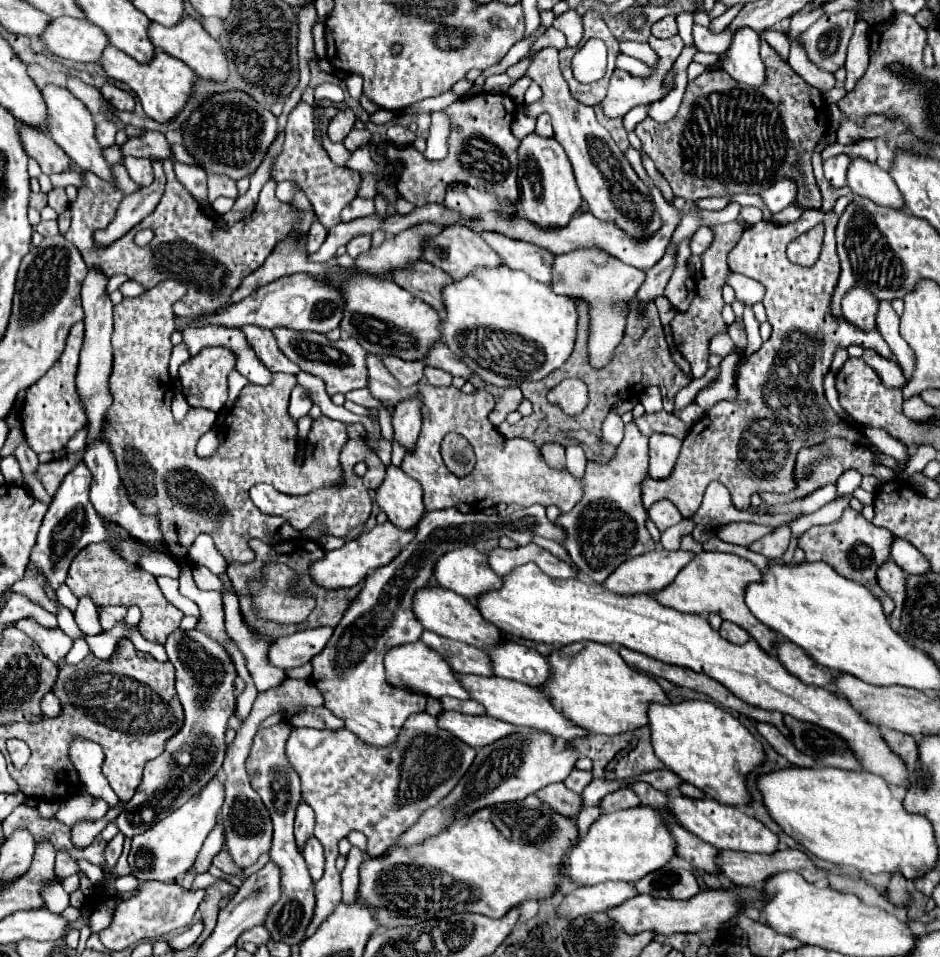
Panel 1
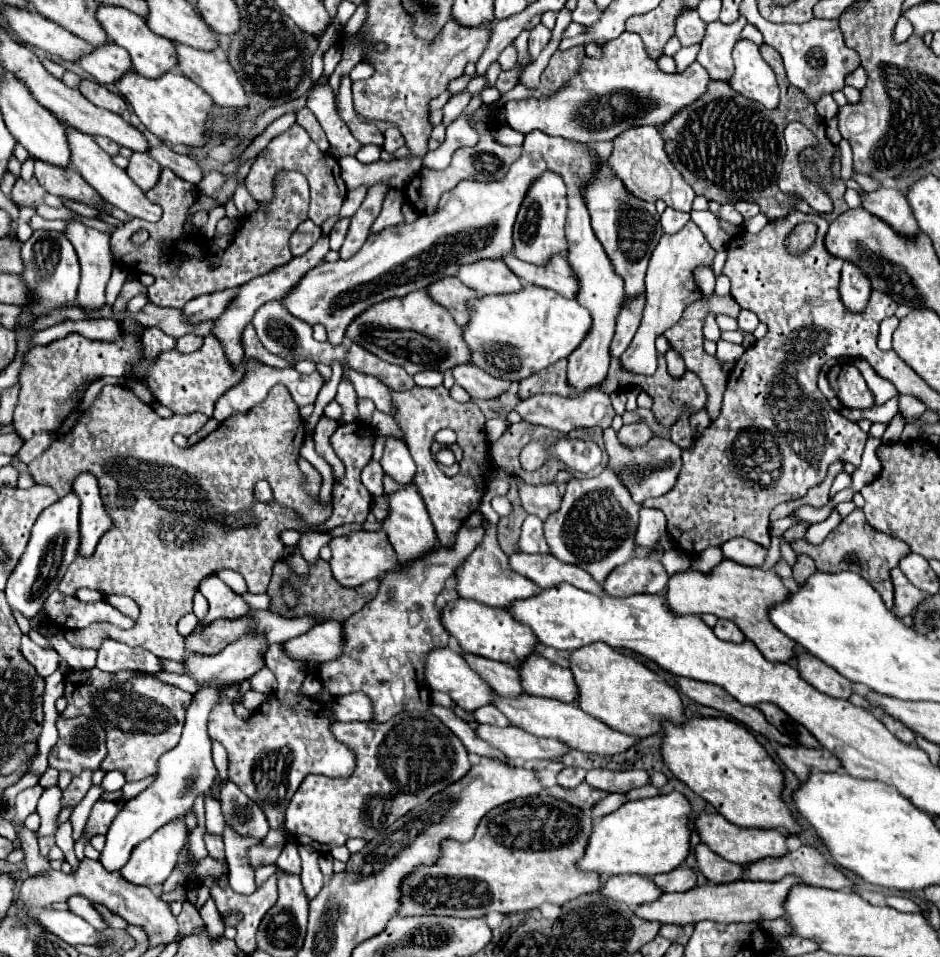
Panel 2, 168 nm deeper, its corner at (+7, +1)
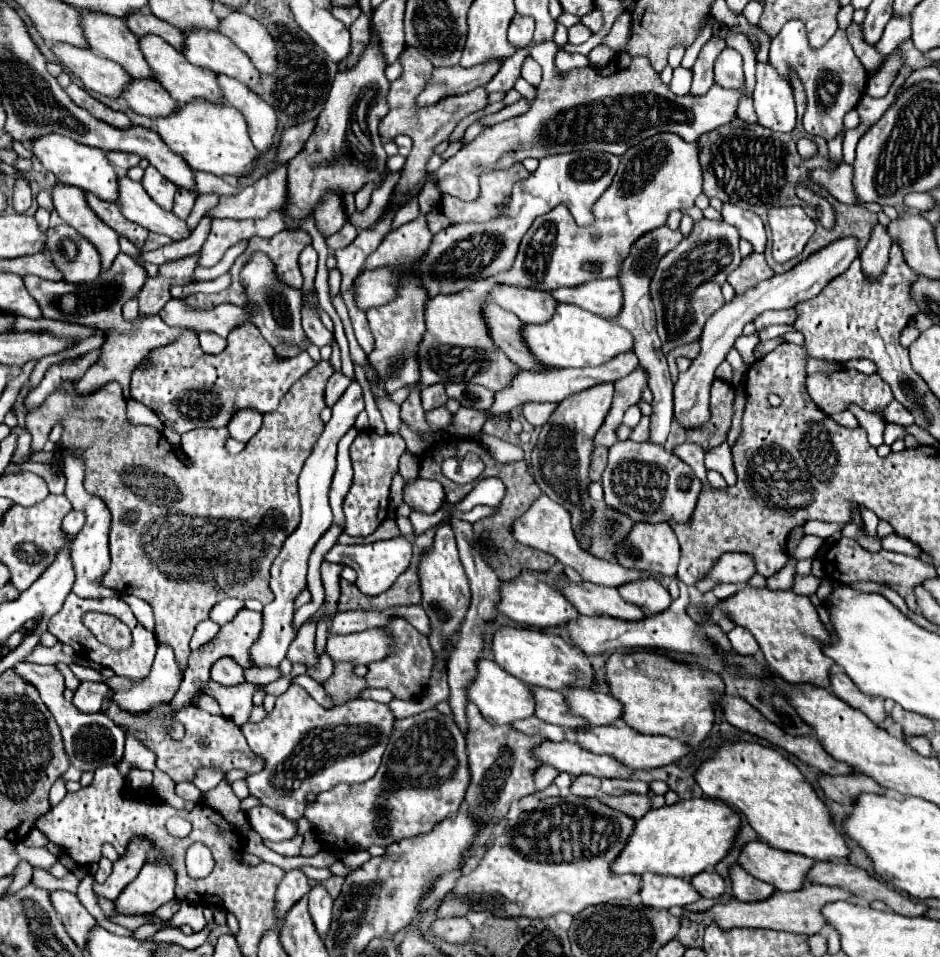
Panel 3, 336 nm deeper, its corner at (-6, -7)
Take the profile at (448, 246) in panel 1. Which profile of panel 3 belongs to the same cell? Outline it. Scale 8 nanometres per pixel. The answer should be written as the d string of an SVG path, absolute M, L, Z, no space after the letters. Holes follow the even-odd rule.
M494 284L490 300L508 312L514 312L522 322L546 322L558 304L548 292L510 284Z

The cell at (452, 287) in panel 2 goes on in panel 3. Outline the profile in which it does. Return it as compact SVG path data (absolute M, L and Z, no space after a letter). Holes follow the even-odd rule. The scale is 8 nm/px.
M494 302L482 304L482 318L486 322L488 334L492 342L514 362L520 370L534 370L534 360L526 356L526 348L522 348L522 340L518 340L518 316L500 308Z

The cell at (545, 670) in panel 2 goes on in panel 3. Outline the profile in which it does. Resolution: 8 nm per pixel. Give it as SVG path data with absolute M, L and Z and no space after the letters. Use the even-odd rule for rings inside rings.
M568 686L562 690L562 694L566 698L570 712L586 718L592 726L606 726L614 722L618 724L622 716L622 704L618 704L618 700L592 688Z

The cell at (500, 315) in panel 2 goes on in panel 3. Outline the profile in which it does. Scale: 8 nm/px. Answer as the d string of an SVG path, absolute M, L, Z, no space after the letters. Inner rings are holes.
M558 304L554 316L544 324L522 324L522 342L542 368L584 368L600 366L610 358L632 350L634 340L628 330L602 316L590 314L574 304Z

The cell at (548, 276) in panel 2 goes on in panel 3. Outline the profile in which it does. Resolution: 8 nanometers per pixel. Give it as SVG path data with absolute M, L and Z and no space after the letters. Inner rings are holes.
M596 278L574 288L550 290L550 294L558 302L576 304L604 318L616 318L622 308L622 290L616 278Z

